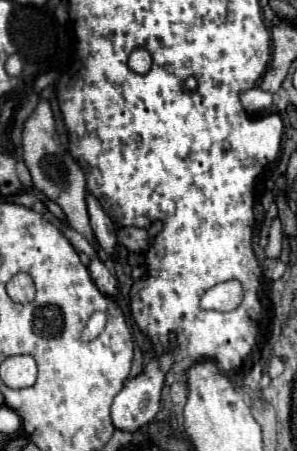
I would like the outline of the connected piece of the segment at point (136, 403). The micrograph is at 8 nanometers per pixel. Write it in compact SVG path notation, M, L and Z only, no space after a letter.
M156 357L152 367L130 379L112 403L112 423L124 431L136 431L150 423L160 407L160 393L164 387L164 373L170 369L172 357Z

